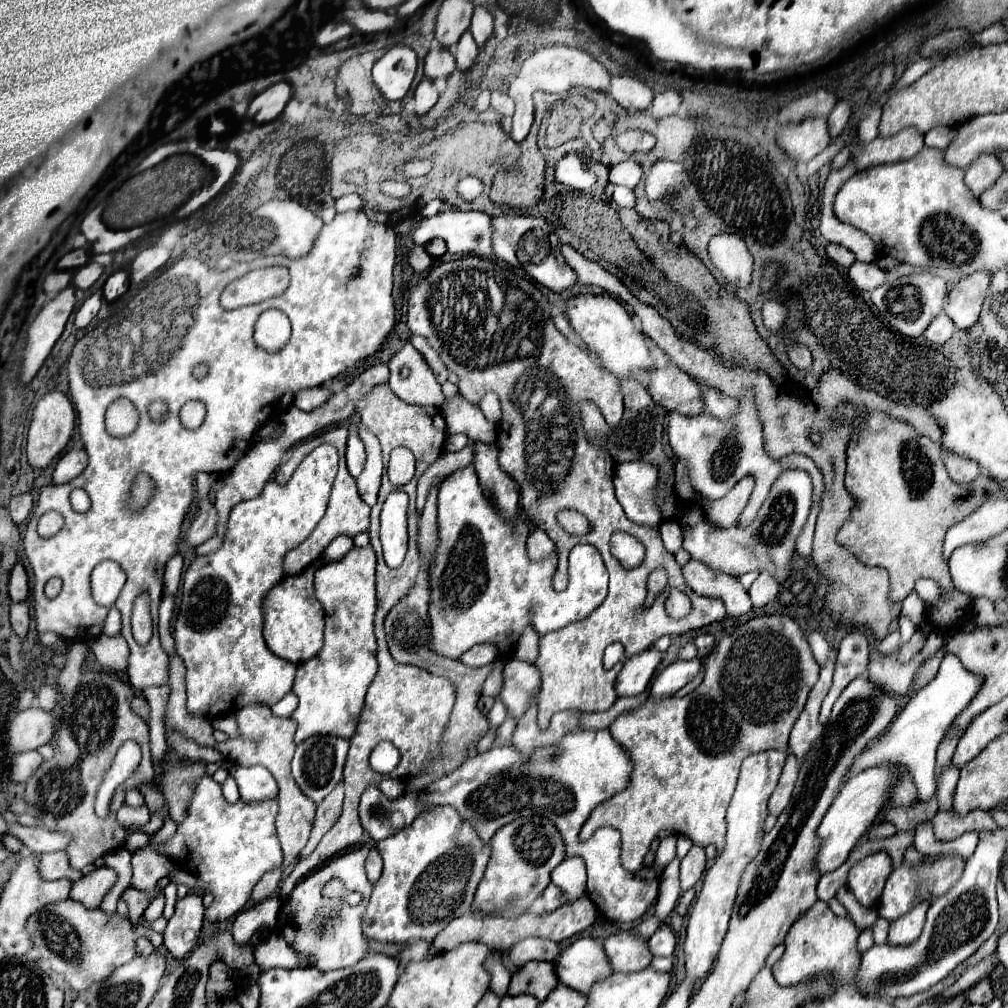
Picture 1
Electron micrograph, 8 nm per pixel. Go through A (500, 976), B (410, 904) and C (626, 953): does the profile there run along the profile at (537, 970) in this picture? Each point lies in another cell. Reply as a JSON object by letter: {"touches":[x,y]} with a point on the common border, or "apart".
{"A":{"touches":[509,983]},"B":"apart","C":"apart"}

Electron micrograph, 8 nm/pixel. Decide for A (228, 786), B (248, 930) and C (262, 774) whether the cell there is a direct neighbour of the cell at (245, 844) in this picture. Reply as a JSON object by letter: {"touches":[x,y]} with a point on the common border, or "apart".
{"A":{"touches":[225,797]},"B":{"touches":[238,912]},"C":{"touches":[258,800]}}

